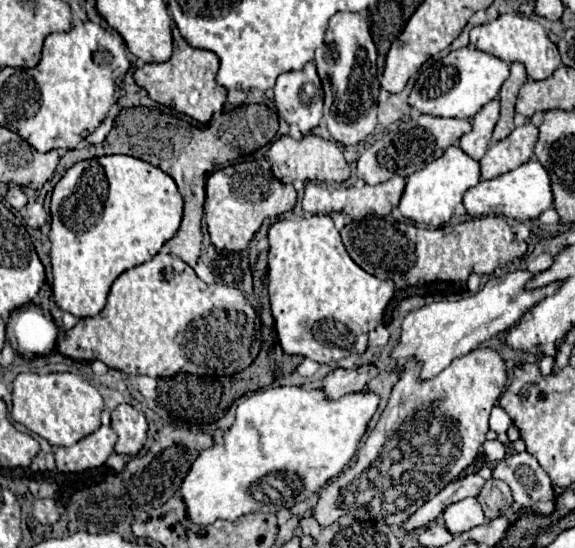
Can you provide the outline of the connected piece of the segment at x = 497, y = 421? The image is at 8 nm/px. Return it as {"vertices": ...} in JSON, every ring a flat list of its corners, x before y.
{"vertices":[[494,406,492,414,490,414,490,430,494,430,496,434,502,434,504,436,510,424,512,424,510,416,500,406]]}

